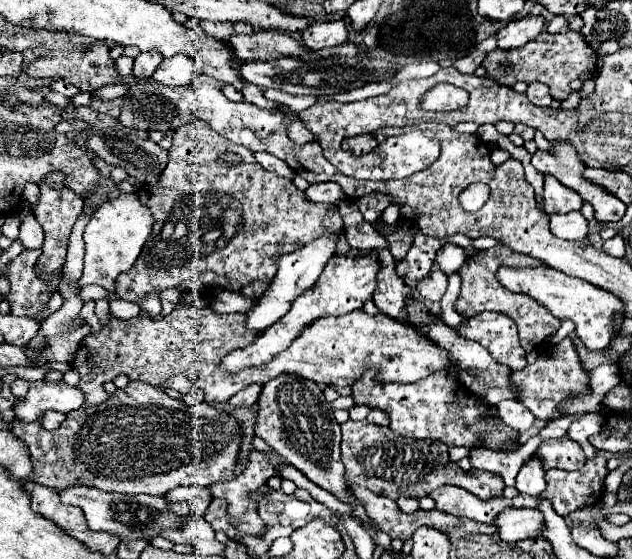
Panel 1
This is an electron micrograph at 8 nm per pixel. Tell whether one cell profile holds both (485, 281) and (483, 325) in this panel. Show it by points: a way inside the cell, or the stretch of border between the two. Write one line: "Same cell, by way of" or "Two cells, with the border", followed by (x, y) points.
Two cells, with the border (465, 319), (479, 316), (487, 311), (507, 315), (515, 323), (521, 347), (527, 352)

